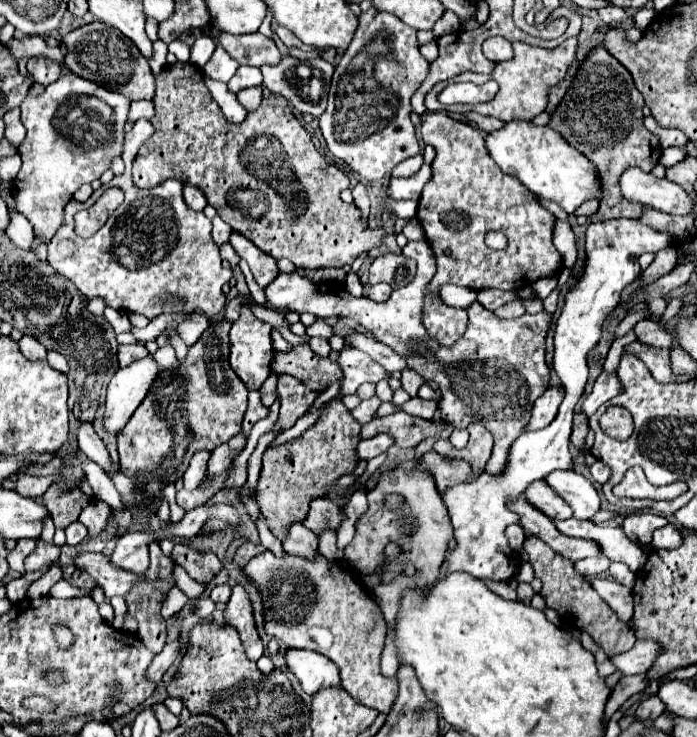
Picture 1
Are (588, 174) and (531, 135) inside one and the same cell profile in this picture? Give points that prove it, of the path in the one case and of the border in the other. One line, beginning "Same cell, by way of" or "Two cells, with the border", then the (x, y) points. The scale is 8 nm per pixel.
Same cell, by way of (560, 170)

